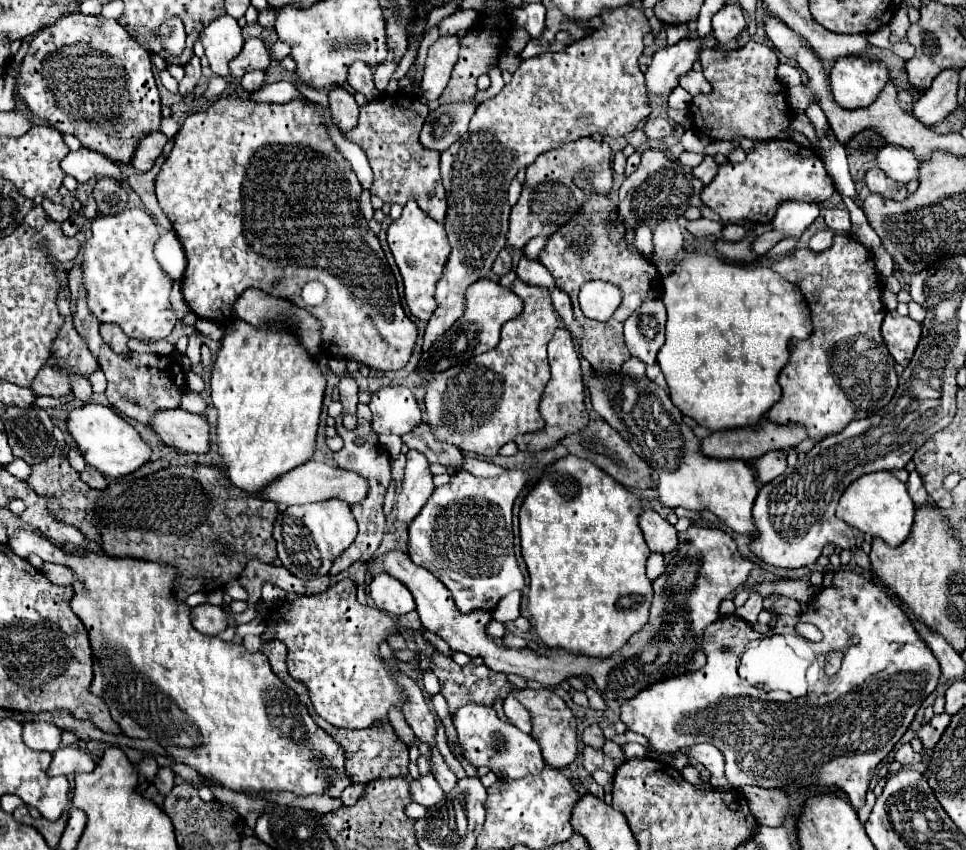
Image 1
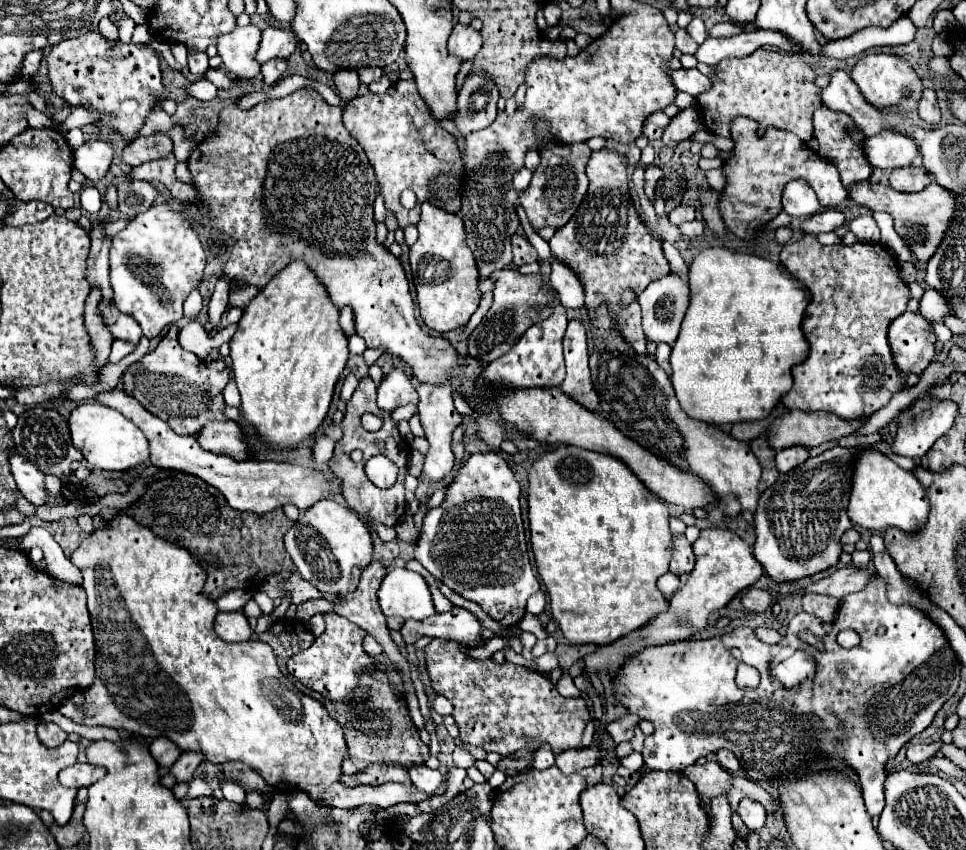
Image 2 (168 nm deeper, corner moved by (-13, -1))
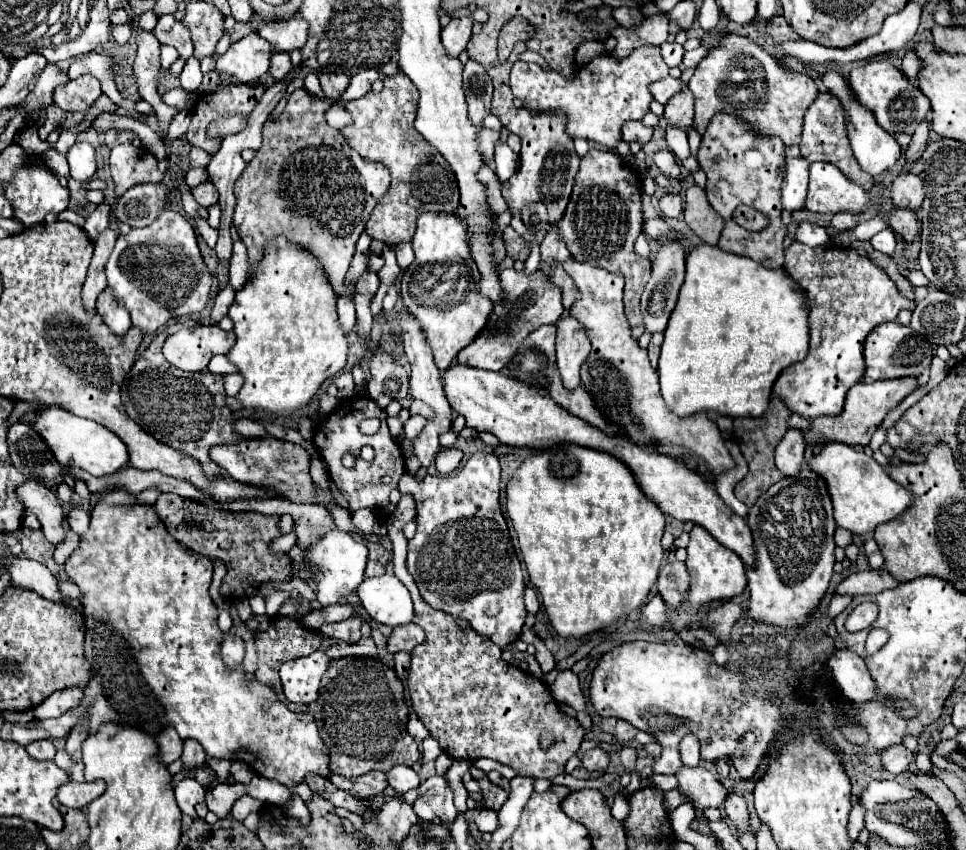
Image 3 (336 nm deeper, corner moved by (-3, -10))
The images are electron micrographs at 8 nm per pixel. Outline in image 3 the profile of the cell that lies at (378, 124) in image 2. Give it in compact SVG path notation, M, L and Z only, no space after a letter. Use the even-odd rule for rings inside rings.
M398 72L396 76L386 76L384 82L386 84L382 92L368 92L344 106L346 112L352 116L352 124L342 128L340 132L362 158L380 162L390 170L390 188L382 196L382 202L378 202L378 206L372 210L366 230L372 238L396 246L400 242L412 240L416 230L416 216L420 212L454 214L460 204L460 194L458 182L448 162L414 128L418 90L410 82L410 78Z

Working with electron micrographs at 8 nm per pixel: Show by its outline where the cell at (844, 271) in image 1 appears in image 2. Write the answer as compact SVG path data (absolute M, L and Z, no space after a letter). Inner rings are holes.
M808 233L786 245L780 253L780 261L812 293L804 317L804 335L810 343L810 355L804 363L792 367L794 385L782 397L782 405L786 409L830 411L842 419L858 419L872 415L884 407L894 393L906 389L906 377L896 369L886 337L888 325L906 311L906 305L912 299L908 285L898 275L898 261L894 255L880 243L820 245L816 235Z

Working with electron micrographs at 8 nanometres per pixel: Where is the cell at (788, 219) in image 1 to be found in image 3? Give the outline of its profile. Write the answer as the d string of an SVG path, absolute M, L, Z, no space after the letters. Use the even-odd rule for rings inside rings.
M786 158L786 176L782 182L782 208L786 212L806 210L808 162L804 158Z

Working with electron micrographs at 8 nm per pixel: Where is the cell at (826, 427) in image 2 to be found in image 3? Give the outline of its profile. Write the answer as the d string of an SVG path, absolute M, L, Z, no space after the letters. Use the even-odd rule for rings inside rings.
M898 378L898 380L884 380L874 384L860 382L858 386L852 386L846 396L846 406L840 416L822 416L810 420L810 428L802 430L806 444L824 444L824 442L842 442L848 446L866 446L876 432L876 428L882 424L888 410L896 408L912 390L916 390L916 378Z

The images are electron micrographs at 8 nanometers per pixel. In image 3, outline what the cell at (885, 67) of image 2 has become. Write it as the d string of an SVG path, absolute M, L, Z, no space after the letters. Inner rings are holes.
M872 60L866 66L854 68L848 76L850 88L858 102L866 106L886 132L908 132L912 134L916 124L922 122L930 110L930 100L910 84L904 74L886 60Z

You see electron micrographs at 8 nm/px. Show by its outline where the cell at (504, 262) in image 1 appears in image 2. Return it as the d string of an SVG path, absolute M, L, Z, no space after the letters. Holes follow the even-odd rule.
M512 235L512 251L514 251L514 265L524 265L524 263L532 263L538 259L536 249L530 245L530 241L522 235Z

